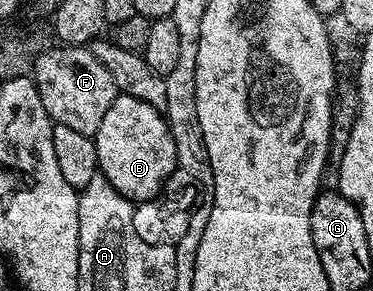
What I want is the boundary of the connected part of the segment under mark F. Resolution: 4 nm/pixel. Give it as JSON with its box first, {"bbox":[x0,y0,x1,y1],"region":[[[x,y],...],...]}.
{"bbox":[32,45,119,137],"region":[[[62,45],[57,48],[50,49],[47,53],[46,50],[39,52],[34,64],[32,80],[35,87],[38,88],[40,103],[44,103],[44,111],[48,111],[54,125],[72,127],[72,131],[80,131],[80,135],[93,137],[94,132],[100,127],[100,122],[104,120],[108,107],[112,107],[115,97],[119,96],[116,83],[112,79],[112,75],[108,75],[108,67],[104,67],[104,63],[100,63],[100,59],[96,59],[93,48],[81,45]]]}

